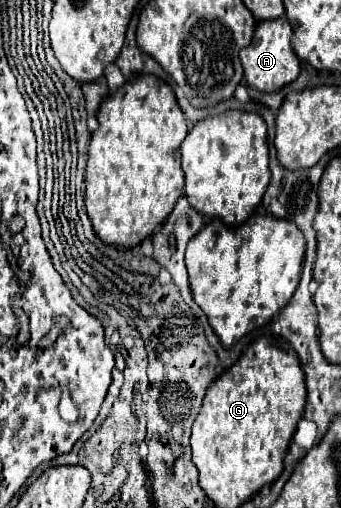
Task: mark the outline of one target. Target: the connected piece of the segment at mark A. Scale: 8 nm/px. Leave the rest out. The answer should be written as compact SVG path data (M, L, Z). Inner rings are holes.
M286 16L276 20L260 20L256 24L252 42L240 50L240 60L248 86L262 92L274 92L296 80L300 72L300 58L294 54L290 40L292 40L292 26L288 24Z

